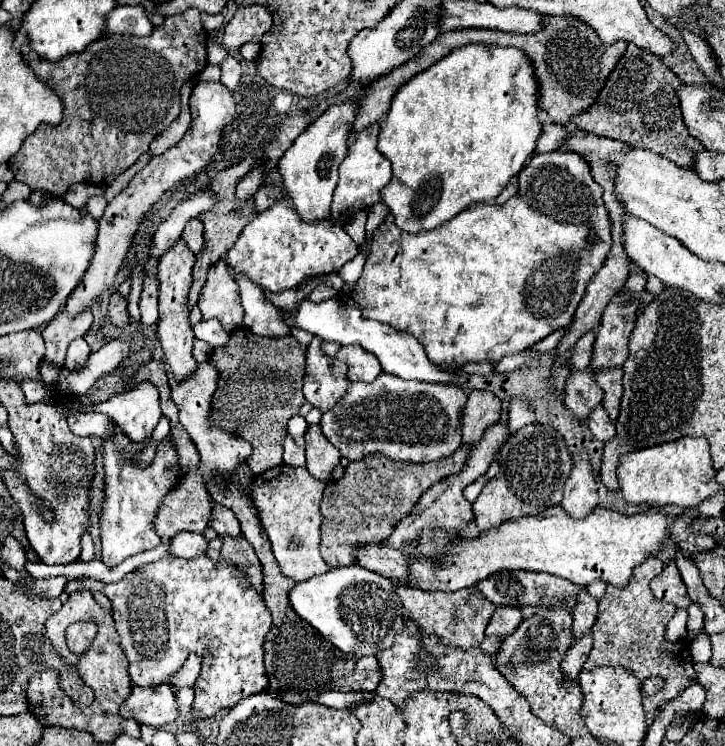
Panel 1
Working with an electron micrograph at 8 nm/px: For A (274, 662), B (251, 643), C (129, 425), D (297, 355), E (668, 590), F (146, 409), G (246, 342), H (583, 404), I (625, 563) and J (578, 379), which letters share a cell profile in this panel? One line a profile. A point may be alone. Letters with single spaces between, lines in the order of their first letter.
A
B
C F
D G
E
H J
I

